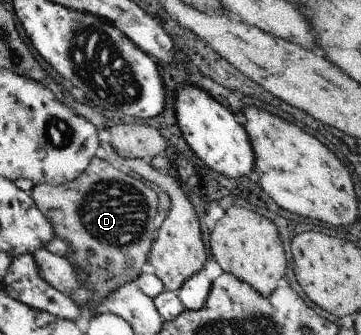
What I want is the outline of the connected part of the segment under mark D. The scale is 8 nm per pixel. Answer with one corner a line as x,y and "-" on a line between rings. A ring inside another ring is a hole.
92,156
86,169
72,181
60,185
36,184
30,189
30,199
36,205
36,209
46,217
50,223
54,238
61,239
67,245
65,258
71,261
69,255
74,253
74,259
82,263
82,253
87,253
95,265
95,272
92,276
91,286
84,284
90,291
94,291
94,297
90,301
88,312
94,315
90,309
92,305
98,305
100,301
107,296
110,291
116,287
124,285
126,282
134,282
134,279
140,274
140,267
147,259
148,251
156,239
156,231
152,219
157,212
156,193
148,189
142,181
120,173
118,169
109,162

